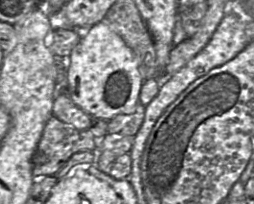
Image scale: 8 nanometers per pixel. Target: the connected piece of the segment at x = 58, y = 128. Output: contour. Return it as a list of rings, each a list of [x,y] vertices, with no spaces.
[[[51,116],[32,158],[34,179],[55,175],[75,153],[98,151],[98,141],[91,132],[78,130]]]

